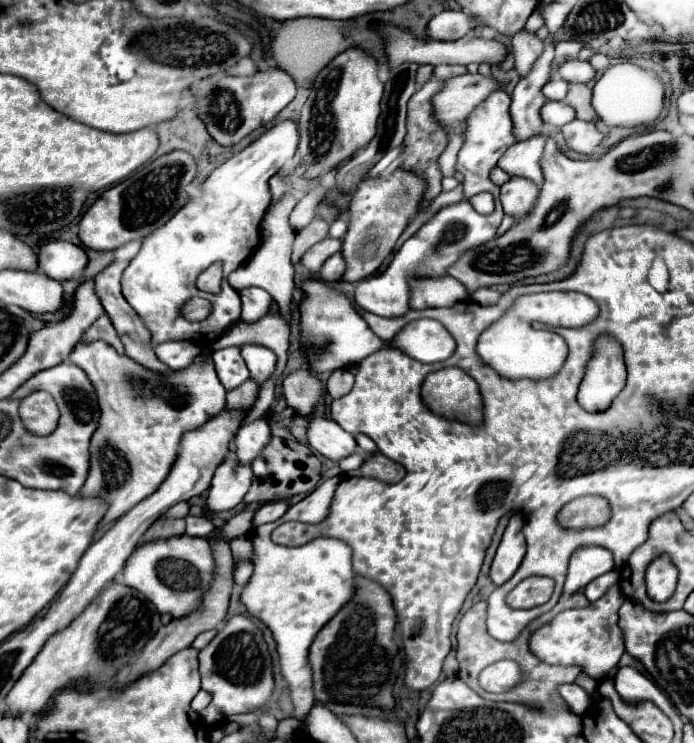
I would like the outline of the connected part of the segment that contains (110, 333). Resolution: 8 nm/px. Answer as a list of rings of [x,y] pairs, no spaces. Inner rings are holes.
[[[100,315],[100,317],[98,317],[98,321],[96,321],[88,331],[86,331],[84,339],[88,339],[88,341],[102,339],[102,341],[110,343],[112,347],[116,347],[116,351],[118,351],[118,353],[124,353],[124,347],[122,347],[122,343],[118,343],[116,329],[114,329],[114,325],[112,325],[112,321],[110,321],[110,317],[108,317],[108,315]]]

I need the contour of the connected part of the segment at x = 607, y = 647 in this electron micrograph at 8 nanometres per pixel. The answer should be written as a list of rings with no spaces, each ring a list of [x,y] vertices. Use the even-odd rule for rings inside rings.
[[[615,584],[602,599],[590,603],[590,607],[558,613],[550,623],[542,625],[530,635],[530,651],[538,655],[538,659],[542,659],[544,663],[580,665],[586,675],[602,681],[610,673],[610,669],[618,665],[624,653],[624,637],[618,627],[618,609],[624,600],[625,596],[620,593],[619,585]]]

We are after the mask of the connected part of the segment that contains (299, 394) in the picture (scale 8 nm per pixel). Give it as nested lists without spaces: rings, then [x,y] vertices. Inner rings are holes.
[[[294,369],[282,379],[282,391],[286,405],[294,409],[296,415],[310,417],[320,403],[324,387],[322,381],[308,369]]]

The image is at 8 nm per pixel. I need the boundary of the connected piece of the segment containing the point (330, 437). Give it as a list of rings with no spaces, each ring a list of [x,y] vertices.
[[[318,415],[310,419],[308,441],[310,441],[310,447],[314,447],[326,459],[336,463],[352,455],[354,451],[358,451],[358,445],[348,431],[344,431],[336,421],[318,417]]]

